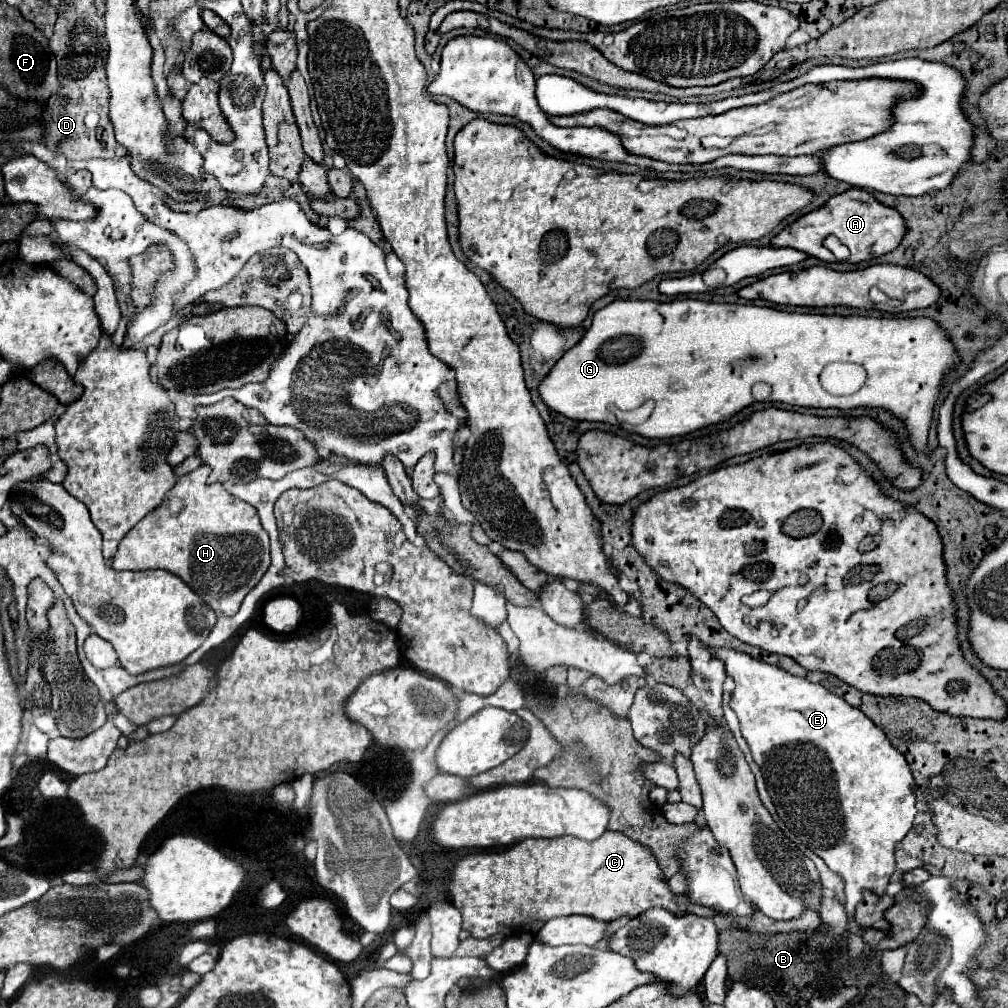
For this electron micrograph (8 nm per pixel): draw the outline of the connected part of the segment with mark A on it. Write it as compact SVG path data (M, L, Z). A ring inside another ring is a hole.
M851 188L843 194L829 198L829 202L823 208L801 216L797 222L793 222L785 230L781 230L771 240L771 244L779 246L779 248L787 246L787 248L801 250L801 252L807 252L809 256L815 256L825 262L835 262L833 252L823 246L825 238L833 234L851 250L849 262L863 262L863 260L871 260L871 258L877 258L877 256L883 256L883 254L895 250L899 246L899 240L903 240L905 230L907 228L899 216L899 212L895 212L895 208L887 208L885 204L879 204L873 198L873 194L869 194L861 188Z

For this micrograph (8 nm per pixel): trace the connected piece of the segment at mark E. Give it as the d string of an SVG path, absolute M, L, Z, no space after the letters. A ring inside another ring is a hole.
M719 648L715 654L725 662L727 674L735 680L731 708L739 718L741 734L751 748L753 760L763 772L767 792L773 798L779 818L801 838L807 848L811 848L833 872L843 878L847 914L855 912L863 890L883 896L895 872L895 846L911 830L917 814L913 794L915 780L905 756L891 746L883 730L877 728L871 718L847 704L843 698L825 690L821 684L797 678L777 666L729 648Z

